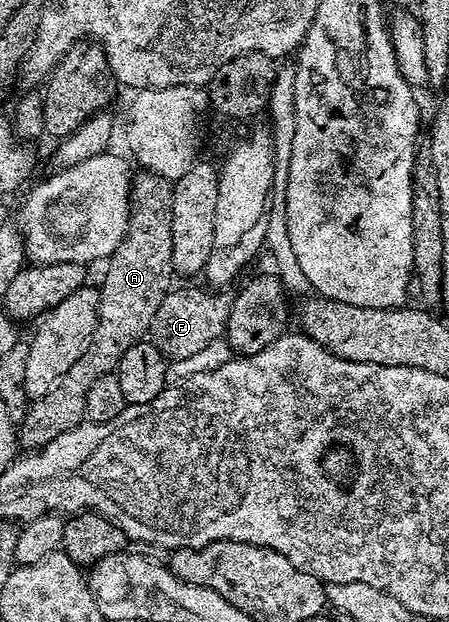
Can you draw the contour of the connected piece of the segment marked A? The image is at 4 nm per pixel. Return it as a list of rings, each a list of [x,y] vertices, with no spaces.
[[[143,174],[143,188],[145,190],[137,190],[137,181],[131,181],[131,213],[129,214],[129,222],[127,223],[127,233],[125,238],[117,246],[117,250],[112,252],[109,259],[106,261],[107,273],[103,276],[103,288],[98,289],[99,294],[99,317],[97,318],[97,326],[93,330],[90,340],[83,347],[81,358],[77,358],[77,362],[73,362],[73,366],[69,366],[69,370],[65,370],[65,374],[61,374],[61,378],[56,384],[48,390],[47,393],[39,400],[34,401],[30,406],[31,409],[27,412],[27,417],[24,418],[23,424],[18,425],[17,440],[20,445],[24,444],[24,449],[38,450],[44,448],[49,442],[53,442],[53,438],[57,438],[61,434],[65,434],[70,428],[76,428],[79,424],[84,423],[87,411],[85,410],[85,398],[89,394],[89,386],[93,386],[93,382],[97,382],[97,378],[101,378],[107,372],[115,372],[119,366],[121,354],[125,354],[125,350],[129,350],[129,346],[140,343],[150,333],[151,323],[153,322],[153,314],[157,314],[157,306],[161,306],[161,302],[168,294],[169,285],[167,285],[167,272],[171,268],[171,255],[173,254],[173,238],[171,237],[171,194],[173,191],[172,181],[166,180],[164,176],[156,176],[154,174]]]

